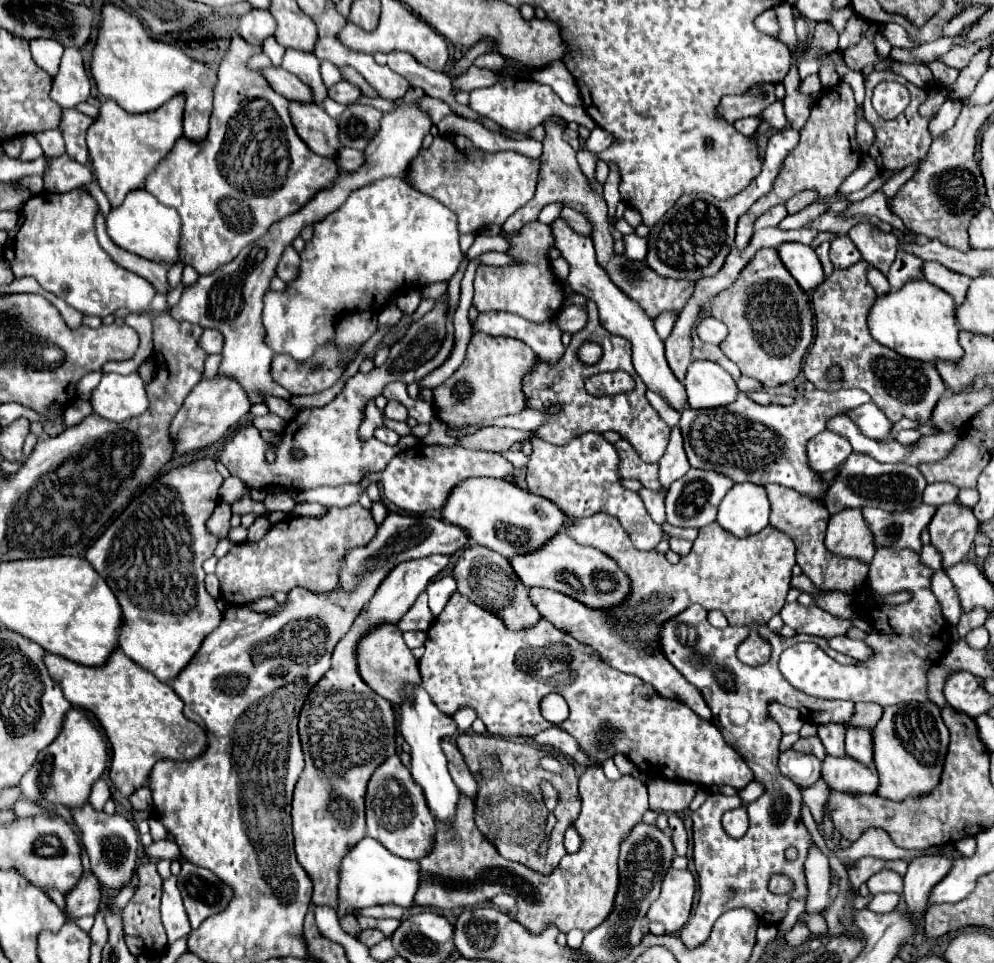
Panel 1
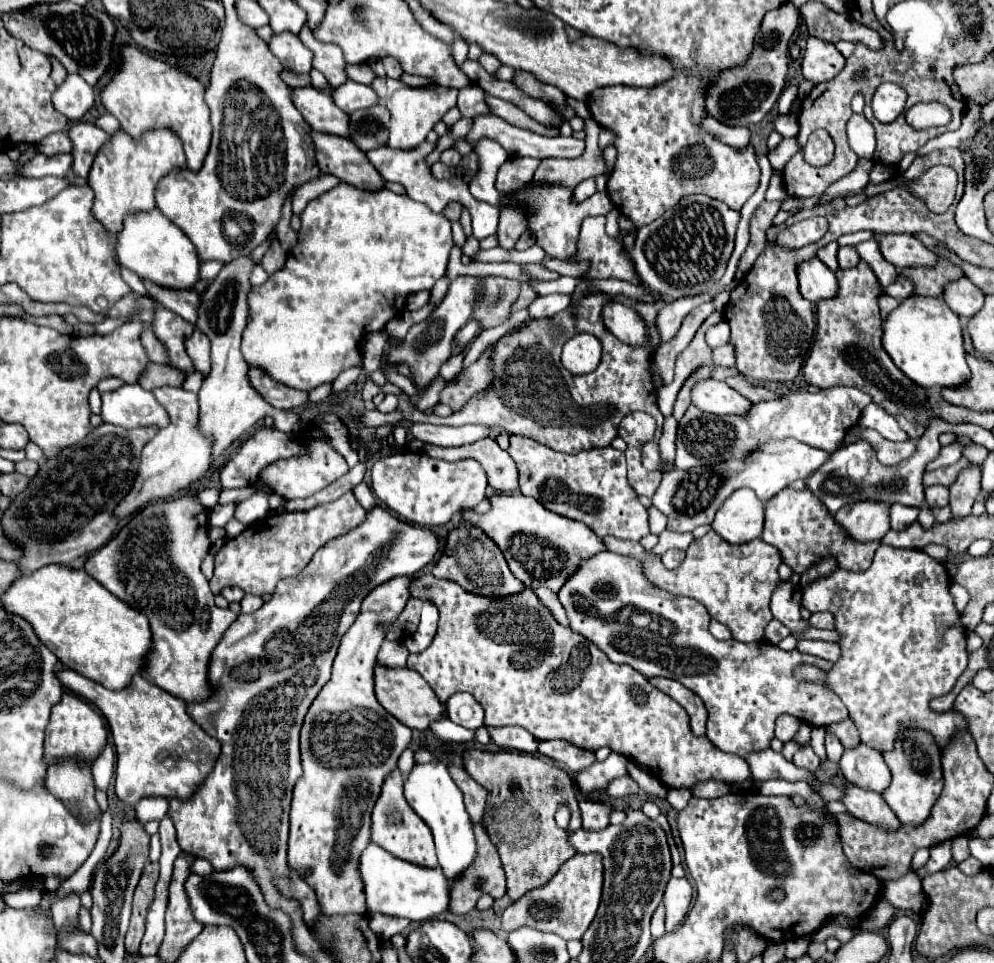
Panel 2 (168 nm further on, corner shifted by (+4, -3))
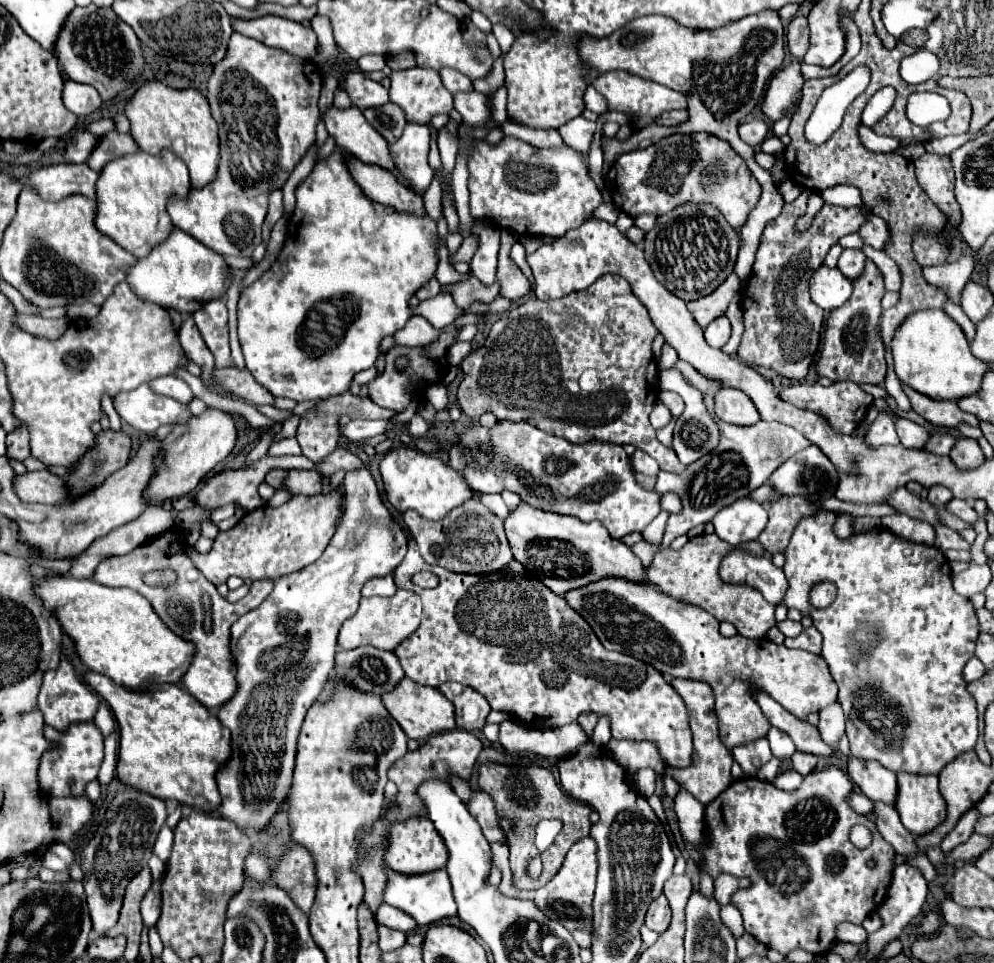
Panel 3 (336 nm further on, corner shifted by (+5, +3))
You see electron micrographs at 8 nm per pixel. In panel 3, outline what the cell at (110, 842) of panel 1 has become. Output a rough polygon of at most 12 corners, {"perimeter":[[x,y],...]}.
{"perimeter":[[94,723],[44,727],[56,747],[38,781],[54,797],[82,795],[98,777],[104,739]]}

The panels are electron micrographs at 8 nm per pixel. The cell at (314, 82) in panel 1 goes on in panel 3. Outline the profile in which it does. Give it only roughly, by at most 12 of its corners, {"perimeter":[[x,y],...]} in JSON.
{"perimeter":[[278,15],[234,19],[234,31],[314,59],[310,27]]}

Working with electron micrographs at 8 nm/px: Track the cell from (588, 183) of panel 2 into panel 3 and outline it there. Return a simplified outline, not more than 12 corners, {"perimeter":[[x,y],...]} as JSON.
{"perimeter":[[576,117],[560,131],[564,143],[584,155],[588,147],[596,123]]}

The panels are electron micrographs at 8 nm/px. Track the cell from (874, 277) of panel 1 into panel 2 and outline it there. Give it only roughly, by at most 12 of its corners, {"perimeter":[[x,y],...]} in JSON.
{"perimeter":[[889,295],[879,297],[881,319],[899,305],[899,299],[893,299]]}

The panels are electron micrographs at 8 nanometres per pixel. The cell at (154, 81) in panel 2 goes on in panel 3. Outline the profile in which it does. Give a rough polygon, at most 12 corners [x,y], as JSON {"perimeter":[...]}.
{"perimeter":[[144,83],[126,103],[146,153],[172,149],[192,187],[218,167],[218,125],[198,89]]}

